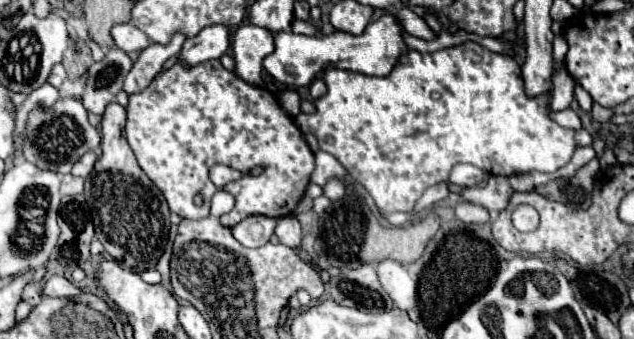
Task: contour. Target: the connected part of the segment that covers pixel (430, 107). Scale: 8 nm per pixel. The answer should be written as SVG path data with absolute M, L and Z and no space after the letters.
M463 42L459 46L453 48L443 48L431 54L421 54L417 50L407 50L401 54L399 62L393 66L391 74L385 78L377 78L377 76L363 76L359 72L351 72L351 70L327 70L323 76L325 84L327 84L327 94L321 98L315 98L315 112L313 114L299 114L295 118L295 124L299 126L301 132L313 132L315 138L319 140L321 150L333 154L355 178L361 186L365 186L365 190L371 194L371 198L375 200L377 208L381 212L413 212L415 202L421 198L421 194L433 186L439 184L443 180L449 180L449 172L455 164L473 164L489 174L501 174L501 176L513 176L519 172L531 172L531 170L539 170L539 172L555 172L561 166L565 166L571 160L571 154L575 152L575 140L573 140L573 130L563 128L559 124L555 124L547 114L549 114L549 96L539 96L539 98L527 98L527 94L523 92L523 78L521 78L521 68L519 64L505 54L495 54L487 48L483 48L477 42Z

